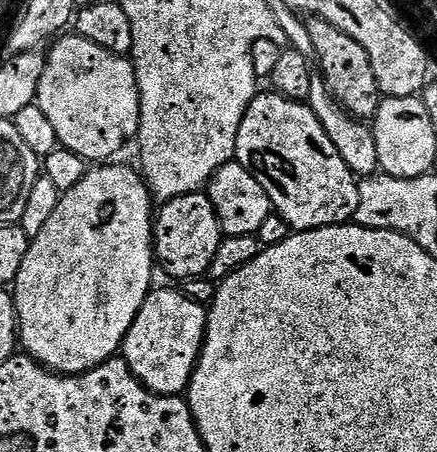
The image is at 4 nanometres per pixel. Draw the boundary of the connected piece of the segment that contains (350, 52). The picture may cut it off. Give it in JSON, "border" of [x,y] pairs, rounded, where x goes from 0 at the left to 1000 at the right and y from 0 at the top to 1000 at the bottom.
{"border":[[[705,38],[700,53],[707,62],[707,88],[716,88],[716,106],[709,113],[716,137],[725,162],[744,177],[757,219],[808,261],[856,263],[867,243],[872,210],[863,168],[844,133],[844,115],[835,115],[835,106],[826,106],[826,97],[817,97],[808,80],[787,75],[780,62],[753,53],[739,40]]]}

